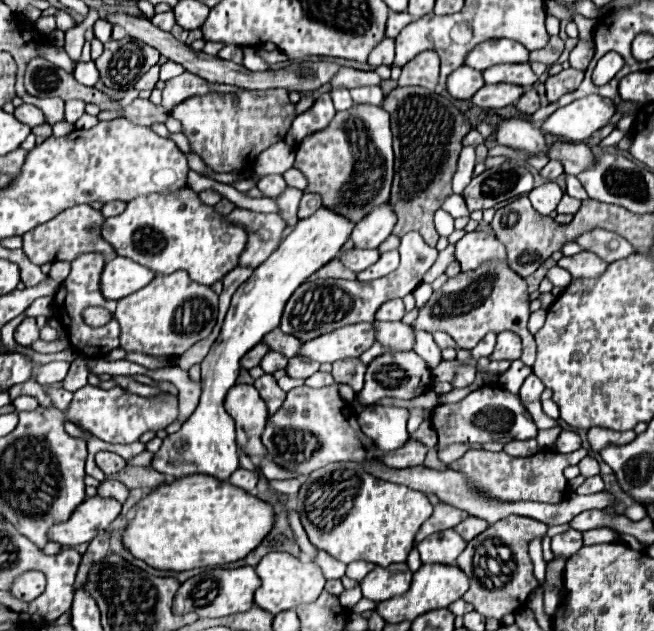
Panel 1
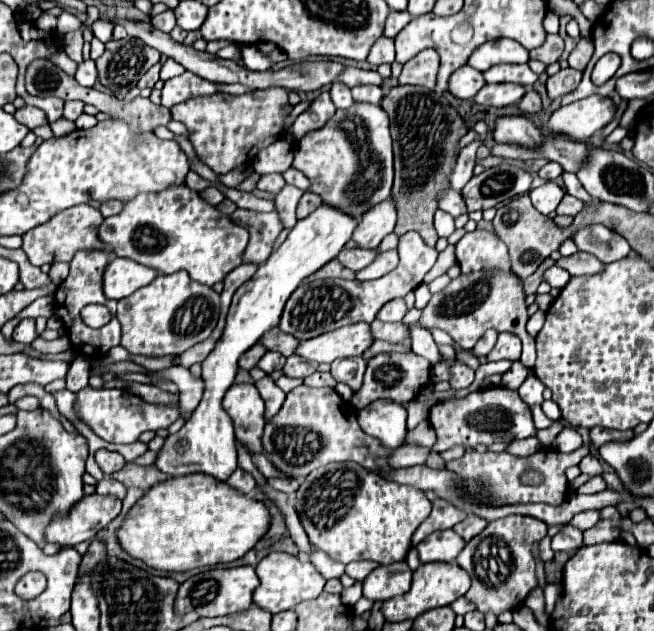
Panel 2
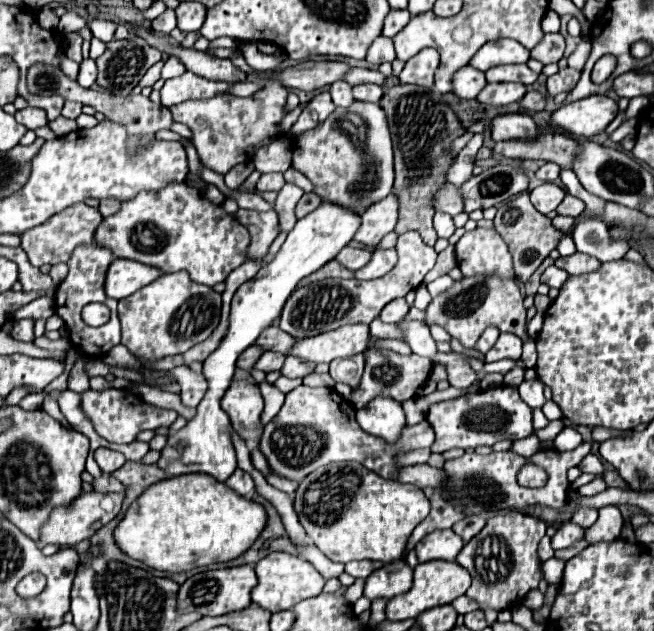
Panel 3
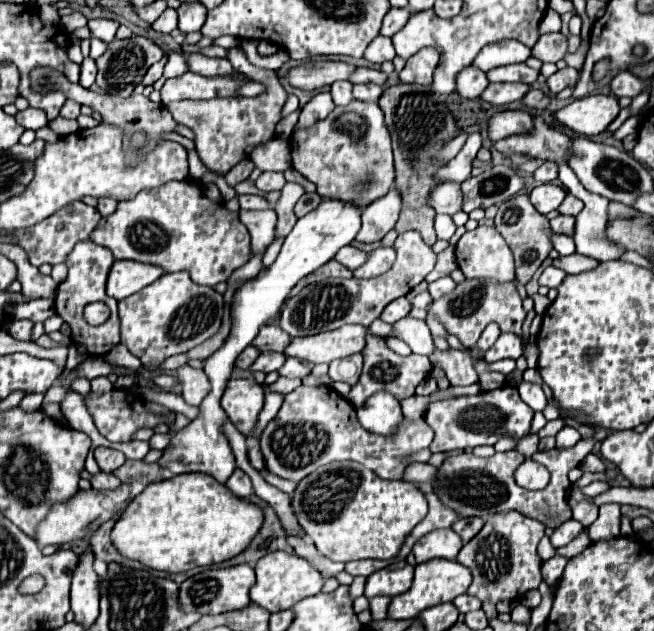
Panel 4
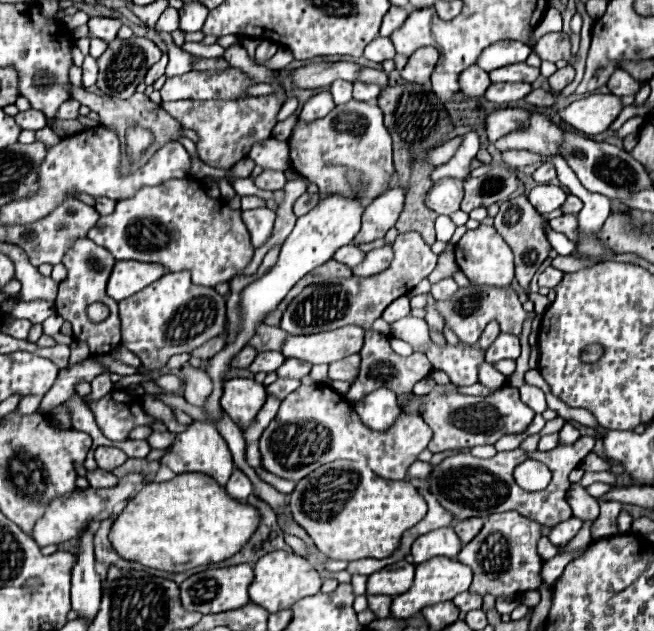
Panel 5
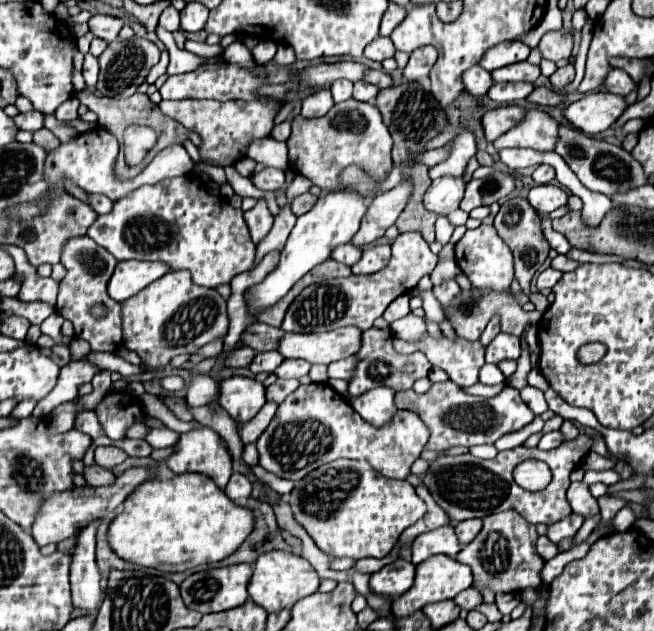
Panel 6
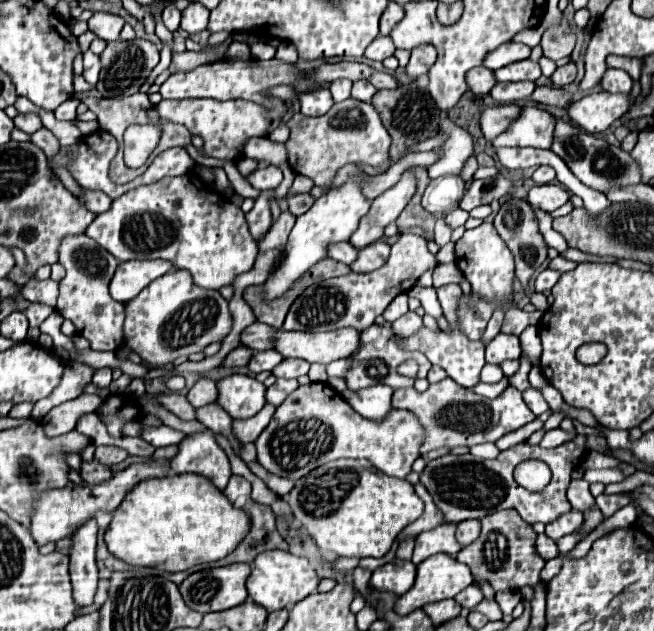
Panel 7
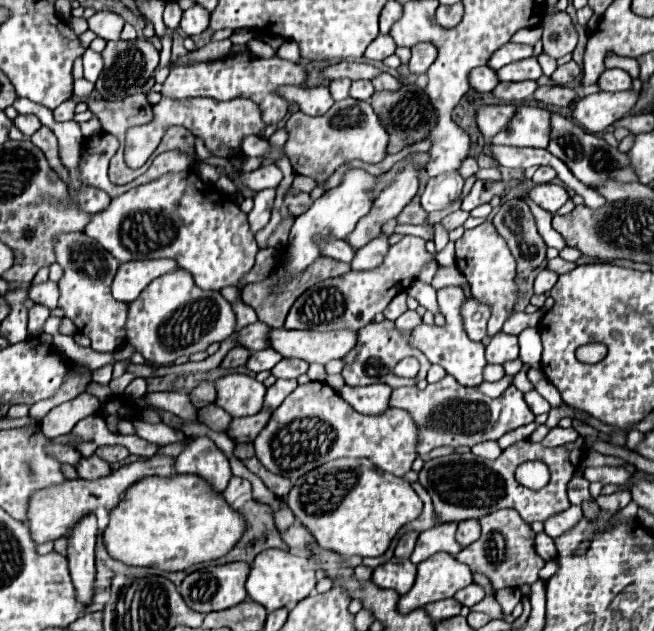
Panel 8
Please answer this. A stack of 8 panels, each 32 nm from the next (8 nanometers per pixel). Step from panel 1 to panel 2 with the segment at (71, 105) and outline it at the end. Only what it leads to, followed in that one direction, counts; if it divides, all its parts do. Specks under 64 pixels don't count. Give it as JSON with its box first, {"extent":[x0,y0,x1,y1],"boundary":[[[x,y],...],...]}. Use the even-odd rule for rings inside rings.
{"extent":[64,100,84,122],"boundary":[[[68,100],[64,106],[64,118],[66,120],[74,122],[82,112],[84,112],[84,104],[80,104],[80,100]]]}

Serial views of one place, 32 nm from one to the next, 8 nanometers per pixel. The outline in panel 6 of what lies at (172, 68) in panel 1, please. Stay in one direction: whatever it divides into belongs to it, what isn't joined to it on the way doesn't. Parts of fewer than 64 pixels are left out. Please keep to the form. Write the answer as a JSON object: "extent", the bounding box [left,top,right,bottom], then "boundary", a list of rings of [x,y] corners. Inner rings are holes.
{"extent":[156,26,208,76],"boundary":[[[157,26],[156,34],[159,39],[166,44],[168,52],[170,52],[170,64],[168,64],[168,70],[166,74],[168,76],[176,76],[176,74],[186,74],[186,72],[192,72],[198,68],[200,62],[208,60],[208,58],[202,58],[202,56],[196,56],[192,52],[186,52],[186,50],[178,50],[176,44],[174,44],[174,38],[164,30],[164,28]]]}

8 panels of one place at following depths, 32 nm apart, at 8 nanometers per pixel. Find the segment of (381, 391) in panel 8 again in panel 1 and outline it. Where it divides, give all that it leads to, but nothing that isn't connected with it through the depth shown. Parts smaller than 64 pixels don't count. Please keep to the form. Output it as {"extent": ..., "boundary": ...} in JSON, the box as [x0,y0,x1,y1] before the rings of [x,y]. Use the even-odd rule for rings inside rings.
{"extent":[358,406,410,452],"boundary":[[[372,406],[358,414],[358,424],[382,452],[396,452],[408,442],[406,425],[409,416],[410,412],[406,408]]]}

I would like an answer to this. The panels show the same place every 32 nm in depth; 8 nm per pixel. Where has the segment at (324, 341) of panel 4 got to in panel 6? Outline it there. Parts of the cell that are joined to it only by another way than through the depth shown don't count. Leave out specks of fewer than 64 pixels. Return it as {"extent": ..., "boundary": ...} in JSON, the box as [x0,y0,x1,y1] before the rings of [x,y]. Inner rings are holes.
{"extent":[280,326,362,364],"boundary":[[[356,326],[336,328],[318,334],[292,334],[280,340],[280,354],[284,358],[300,358],[310,364],[330,364],[356,354],[362,346],[362,330]]]}

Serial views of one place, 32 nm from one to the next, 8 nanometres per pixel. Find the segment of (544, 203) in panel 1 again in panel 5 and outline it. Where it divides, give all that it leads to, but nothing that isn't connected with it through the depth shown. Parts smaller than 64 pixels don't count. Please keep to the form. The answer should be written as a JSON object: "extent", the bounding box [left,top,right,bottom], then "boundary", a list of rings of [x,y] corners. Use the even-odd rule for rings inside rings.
{"extent":[528,184,566,214],"boundary":[[[542,184],[542,186],[536,186],[530,190],[528,198],[532,202],[532,206],[540,212],[540,214],[548,214],[552,210],[558,210],[564,200],[566,200],[566,192],[560,188],[560,186],[554,186],[554,184]]]}

